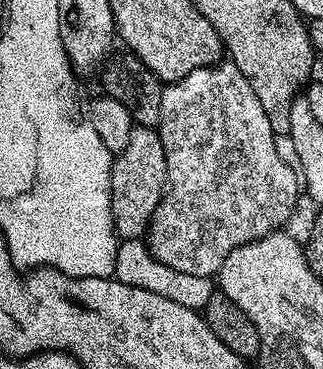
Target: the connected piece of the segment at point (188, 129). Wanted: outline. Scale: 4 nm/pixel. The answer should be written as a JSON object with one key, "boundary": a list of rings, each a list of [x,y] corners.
{"boundary":[[[218,62],[210,64],[208,68],[191,70],[187,78],[179,78],[166,83],[161,89],[161,123],[159,125],[163,154],[167,158],[167,174],[169,175],[165,195],[162,196],[159,206],[149,223],[147,233],[147,247],[150,254],[163,266],[171,266],[171,270],[183,270],[183,274],[199,274],[210,278],[216,277],[217,271],[223,266],[227,254],[239,246],[252,240],[263,238],[267,234],[276,232],[286,227],[289,215],[297,204],[297,188],[299,192],[299,172],[292,163],[289,164],[281,157],[277,149],[278,137],[271,130],[271,122],[267,122],[267,113],[264,112],[259,98],[255,98],[255,90],[251,90],[251,82],[243,78],[243,74],[232,62]]]}

